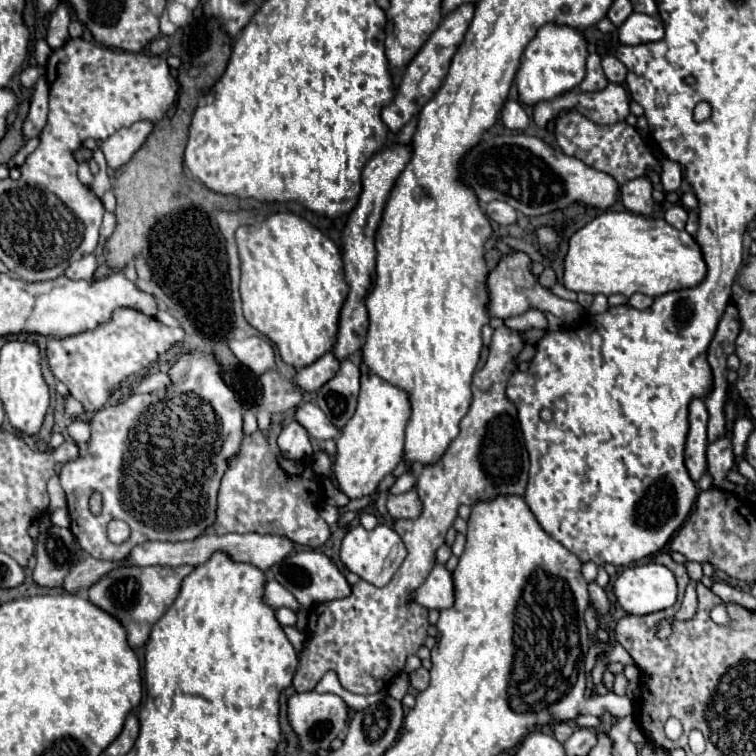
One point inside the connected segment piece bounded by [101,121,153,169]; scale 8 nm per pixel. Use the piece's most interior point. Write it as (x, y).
(119, 148)

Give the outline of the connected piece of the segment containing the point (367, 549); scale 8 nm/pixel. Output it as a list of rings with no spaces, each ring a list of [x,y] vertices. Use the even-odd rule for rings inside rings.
[[[379,523],[373,531],[365,531],[361,525],[351,529],[341,545],[341,561],[347,565],[349,571],[357,573],[361,579],[375,587],[383,587],[391,581],[395,569],[399,569],[403,557],[407,555],[401,537],[385,523]]]

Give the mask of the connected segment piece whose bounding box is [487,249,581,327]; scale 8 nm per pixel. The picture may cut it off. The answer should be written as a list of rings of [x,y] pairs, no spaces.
[[[515,249],[513,253],[507,253],[499,259],[497,267],[493,271],[489,271],[489,275],[487,275],[487,289],[489,289],[487,313],[491,317],[507,319],[507,317],[521,315],[527,309],[539,309],[539,311],[545,311],[545,313],[553,313],[567,327],[571,327],[577,321],[577,317],[581,315],[581,307],[577,303],[555,297],[549,289],[539,285],[539,281],[537,281],[539,277],[531,271],[531,263],[533,263],[533,259],[525,251],[519,251],[519,249]]]

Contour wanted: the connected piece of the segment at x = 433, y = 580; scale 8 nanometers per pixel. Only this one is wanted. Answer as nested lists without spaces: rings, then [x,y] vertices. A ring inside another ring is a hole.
[[[435,565],[427,581],[417,589],[415,601],[425,609],[437,609],[437,611],[449,609],[453,605],[451,589],[453,589],[451,573],[445,569],[445,565]]]

